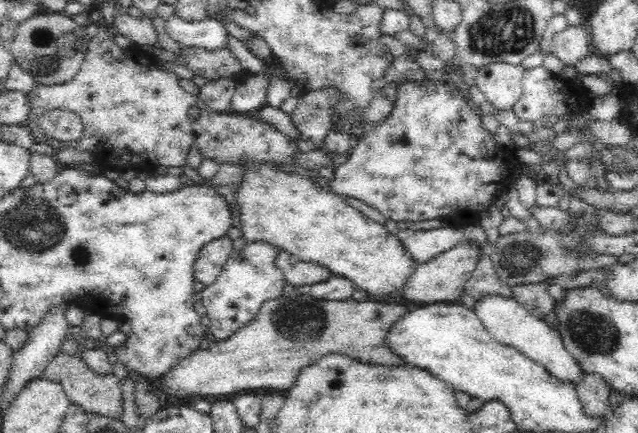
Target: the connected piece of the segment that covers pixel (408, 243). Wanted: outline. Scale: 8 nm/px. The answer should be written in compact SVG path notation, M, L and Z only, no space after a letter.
M455 225L428 231L399 230L396 235L402 245L409 250L413 260L419 264L432 261L440 253L459 245L459 242L464 240L463 233Z

